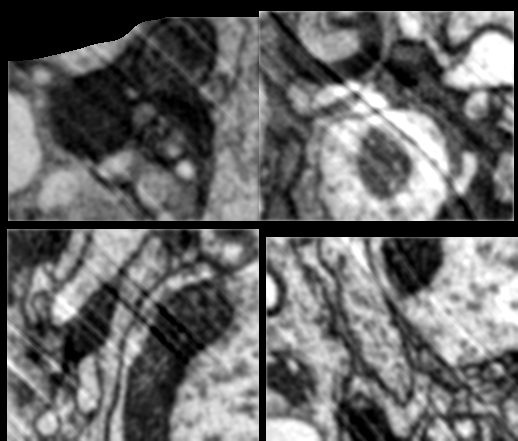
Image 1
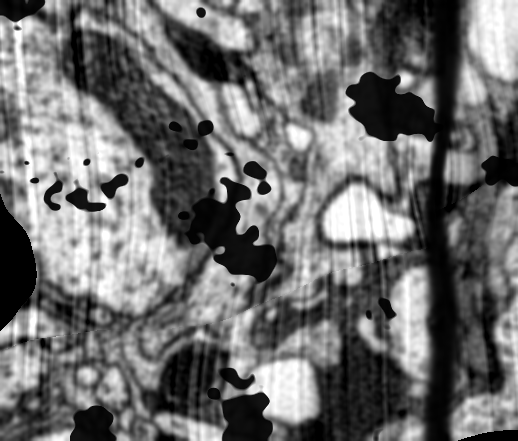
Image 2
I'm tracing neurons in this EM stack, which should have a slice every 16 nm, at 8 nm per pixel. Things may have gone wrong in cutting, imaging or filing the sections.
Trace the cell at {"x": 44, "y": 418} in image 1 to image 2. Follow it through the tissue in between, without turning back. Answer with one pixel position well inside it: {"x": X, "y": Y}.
{"x": 298, "y": 137}

